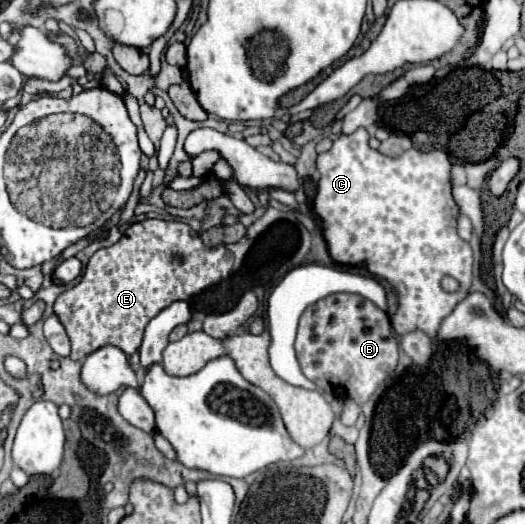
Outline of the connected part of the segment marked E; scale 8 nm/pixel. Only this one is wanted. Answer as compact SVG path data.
M146 219L130 225L116 245L98 249L90 257L80 283L66 289L54 303L54 313L58 315L60 323L64 325L72 341L72 359L80 361L104 345L116 345L122 351L126 351L126 355L132 355L140 347L144 329L152 317L156 317L170 303L188 301L206 287L228 279L232 261L234 261L232 251L228 251L224 245L218 247L204 245L200 235L182 221Z

